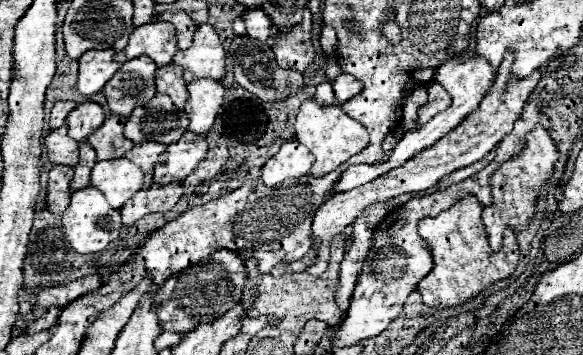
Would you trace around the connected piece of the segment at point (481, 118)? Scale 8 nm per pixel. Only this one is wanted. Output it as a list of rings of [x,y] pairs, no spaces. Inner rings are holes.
[[[506,52],[504,60],[498,68],[498,78],[492,86],[492,92],[482,100],[480,108],[476,112],[472,112],[458,128],[454,128],[452,132],[448,132],[444,138],[440,138],[432,148],[426,148],[426,152],[416,154],[412,160],[404,162],[398,168],[388,170],[384,176],[378,176],[376,180],[364,184],[362,188],[354,188],[352,192],[346,192],[344,196],[330,196],[316,212],[314,220],[312,220],[312,236],[322,240],[320,252],[318,252],[318,262],[314,264],[314,268],[308,268],[308,272],[322,274],[328,268],[328,260],[330,260],[330,242],[336,234],[344,232],[346,226],[350,226],[358,216],[362,216],[372,204],[380,204],[386,202],[390,198],[396,198],[400,194],[420,194],[426,192],[428,188],[432,188],[434,184],[438,184],[444,176],[452,174],[454,170],[466,168],[474,162],[478,162],[480,158],[484,158],[496,144],[500,144],[500,140],[512,130],[512,124],[522,116],[522,108],[528,100],[528,96],[532,94],[532,90],[536,88],[542,72],[536,70],[532,72],[532,76],[526,78],[514,78],[512,72],[512,64],[514,64],[514,52]]]

